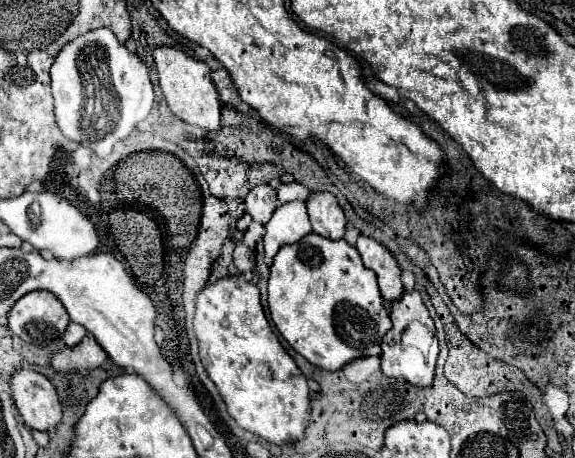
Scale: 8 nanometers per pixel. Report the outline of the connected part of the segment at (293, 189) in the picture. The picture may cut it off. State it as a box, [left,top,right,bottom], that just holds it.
[276,181,310,203]

